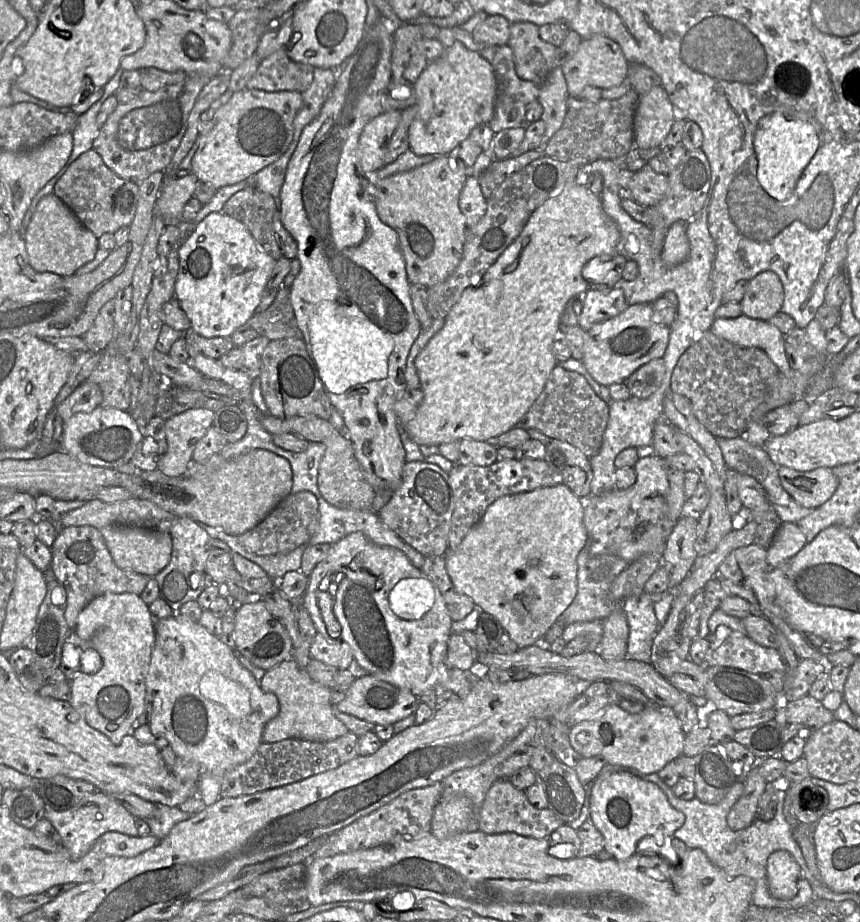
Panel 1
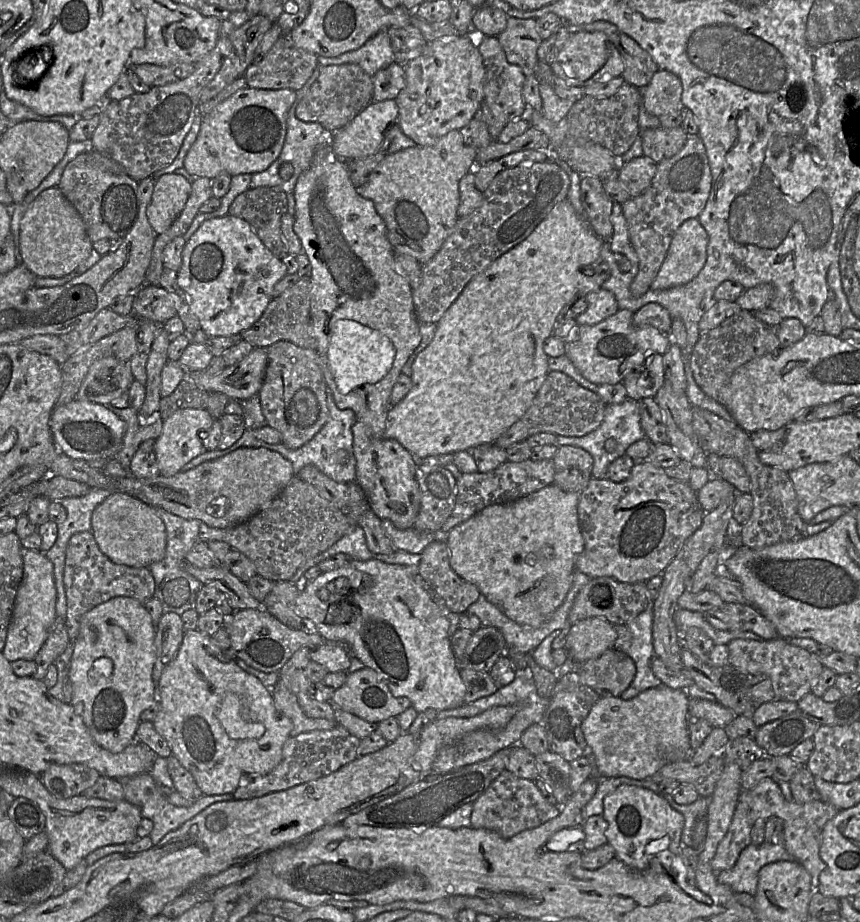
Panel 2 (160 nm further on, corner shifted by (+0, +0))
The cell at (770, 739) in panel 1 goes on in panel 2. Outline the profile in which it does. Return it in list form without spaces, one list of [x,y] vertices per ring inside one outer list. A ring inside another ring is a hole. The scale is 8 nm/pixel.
[[[799,710],[758,727],[755,742],[764,750],[765,756],[788,755],[801,742],[812,739],[821,724],[805,716]]]

